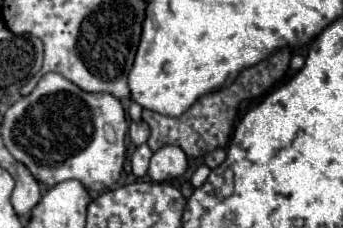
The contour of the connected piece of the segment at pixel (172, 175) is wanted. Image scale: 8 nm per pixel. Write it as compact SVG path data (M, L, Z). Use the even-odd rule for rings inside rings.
M163 146L149 164L149 176L155 182L167 182L183 176L187 170L187 156L179 146Z

